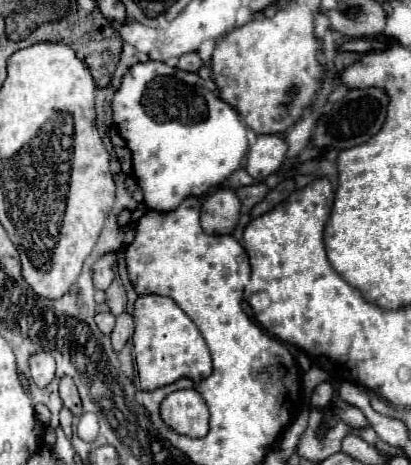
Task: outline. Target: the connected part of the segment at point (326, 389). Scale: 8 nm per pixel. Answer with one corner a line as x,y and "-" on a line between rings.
322,382
322,384
318,384
318,386
314,388
312,398
310,398
310,404
316,406
316,408
324,408
324,406
328,406
328,404
332,402
332,398
334,398
334,388
332,388
332,384
330,384
330,382

